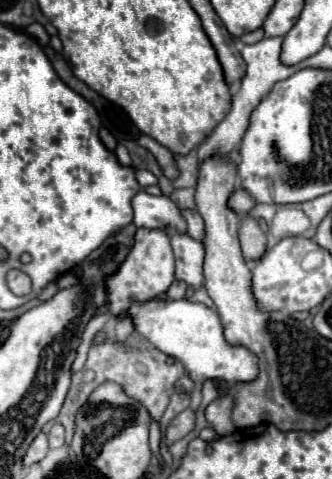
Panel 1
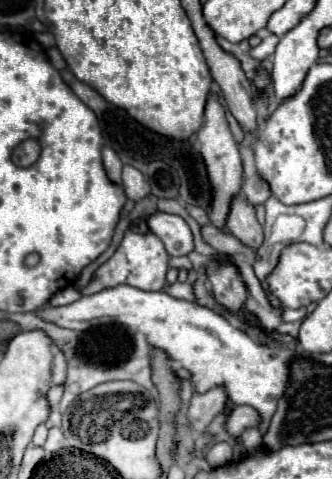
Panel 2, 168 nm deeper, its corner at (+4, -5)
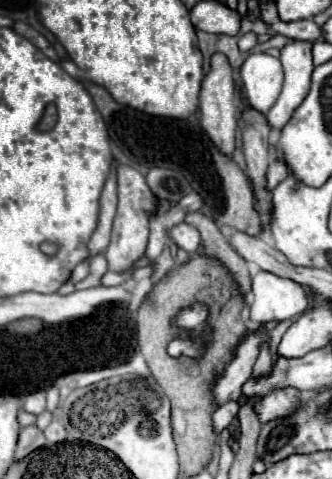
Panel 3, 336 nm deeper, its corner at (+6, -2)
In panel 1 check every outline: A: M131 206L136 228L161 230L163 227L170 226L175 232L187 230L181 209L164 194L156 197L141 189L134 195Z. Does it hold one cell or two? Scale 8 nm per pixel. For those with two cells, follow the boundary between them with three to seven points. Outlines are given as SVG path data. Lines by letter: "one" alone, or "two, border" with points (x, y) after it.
A: one

